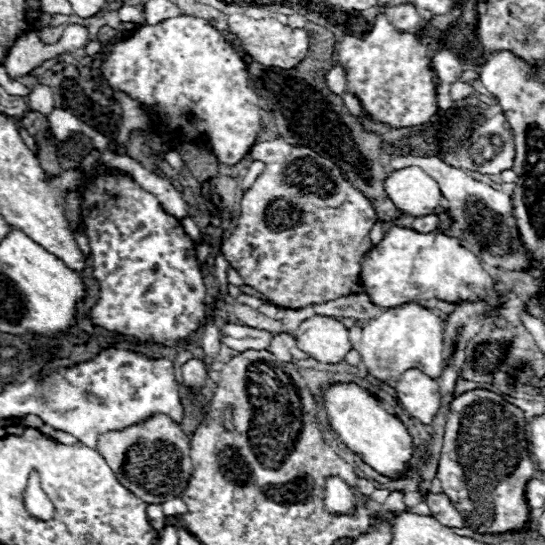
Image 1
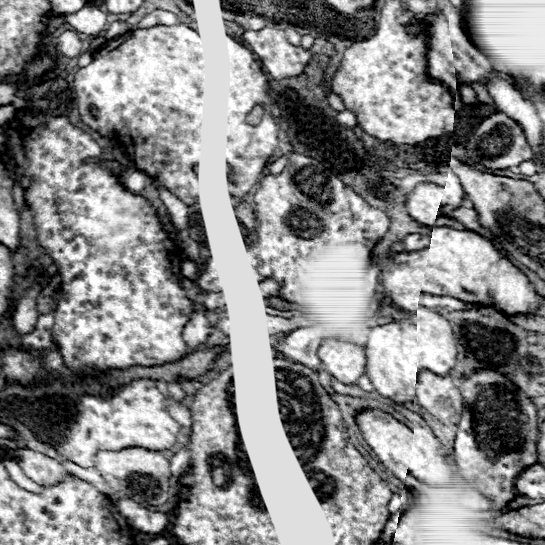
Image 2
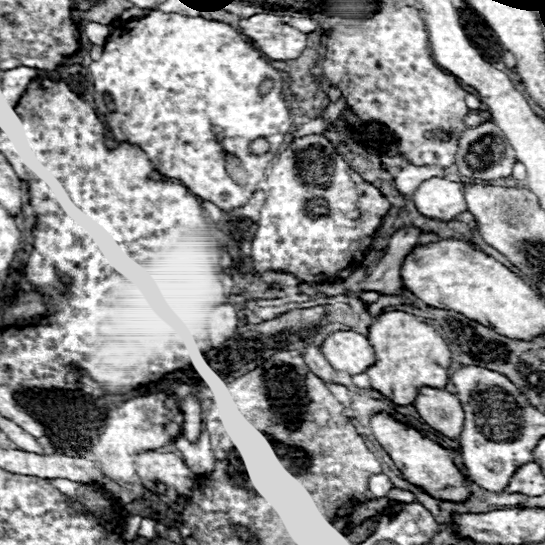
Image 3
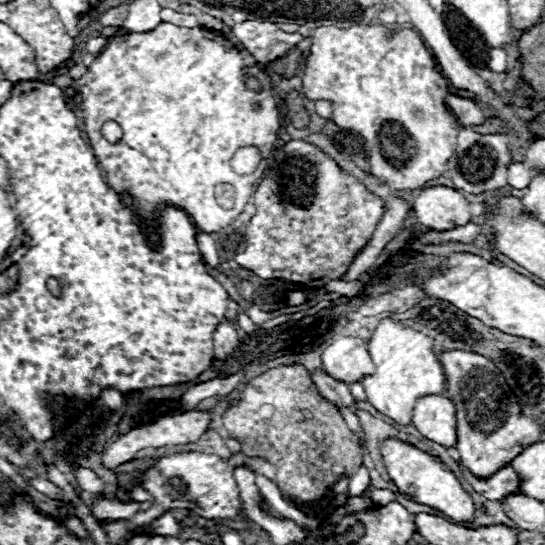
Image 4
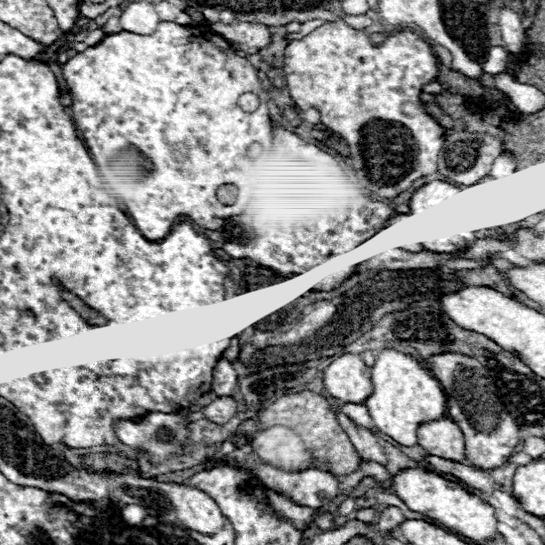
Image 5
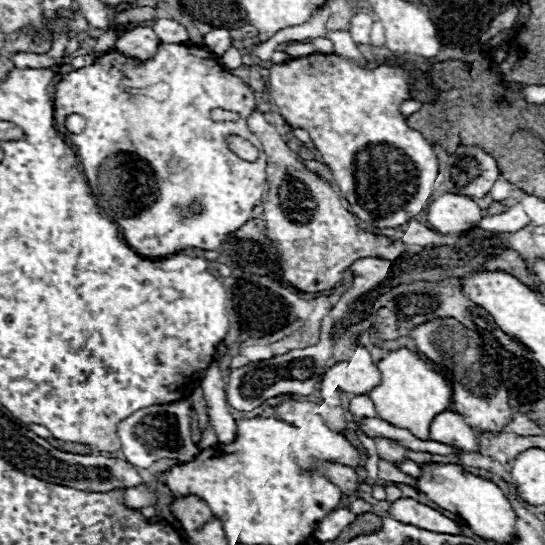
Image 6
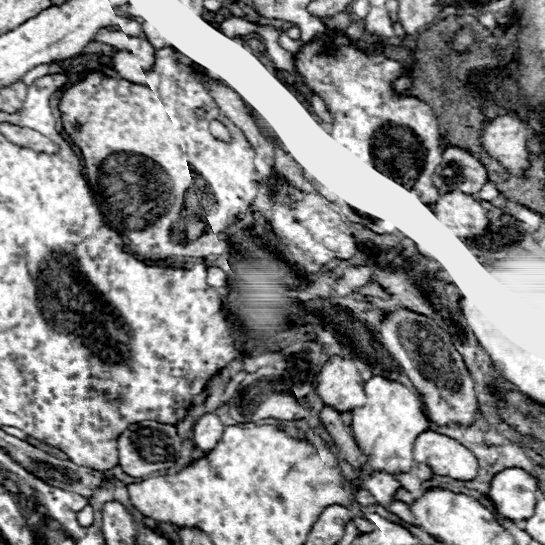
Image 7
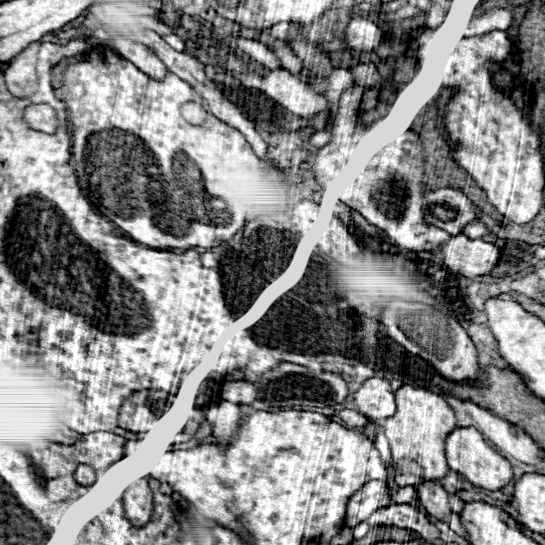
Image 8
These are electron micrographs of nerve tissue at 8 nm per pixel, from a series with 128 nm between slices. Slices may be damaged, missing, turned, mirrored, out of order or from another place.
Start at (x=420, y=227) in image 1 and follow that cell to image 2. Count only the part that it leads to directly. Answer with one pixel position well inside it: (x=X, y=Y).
(x=413, y=242)

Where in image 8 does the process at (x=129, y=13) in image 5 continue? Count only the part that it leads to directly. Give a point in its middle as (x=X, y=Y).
(x=143, y=58)

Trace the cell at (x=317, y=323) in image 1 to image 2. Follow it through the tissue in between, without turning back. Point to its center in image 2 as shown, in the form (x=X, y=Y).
(x=344, y=361)

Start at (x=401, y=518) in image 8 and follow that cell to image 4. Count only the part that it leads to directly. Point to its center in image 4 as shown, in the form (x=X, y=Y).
(x=496, y=541)

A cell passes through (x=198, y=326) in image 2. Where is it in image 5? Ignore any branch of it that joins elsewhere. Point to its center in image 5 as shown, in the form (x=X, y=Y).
(x=225, y=383)

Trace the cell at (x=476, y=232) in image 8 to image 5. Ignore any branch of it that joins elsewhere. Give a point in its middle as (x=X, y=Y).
(x=504, y=167)

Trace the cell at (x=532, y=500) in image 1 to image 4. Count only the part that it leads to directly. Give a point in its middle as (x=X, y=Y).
(x=506, y=483)

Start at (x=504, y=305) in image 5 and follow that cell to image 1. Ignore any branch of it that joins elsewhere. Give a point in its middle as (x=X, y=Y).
(x=405, y=266)

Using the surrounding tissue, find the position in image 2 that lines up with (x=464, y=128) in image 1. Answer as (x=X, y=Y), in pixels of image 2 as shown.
(x=481, y=115)

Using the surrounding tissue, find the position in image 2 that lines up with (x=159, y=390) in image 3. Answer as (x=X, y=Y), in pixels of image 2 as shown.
(x=144, y=398)

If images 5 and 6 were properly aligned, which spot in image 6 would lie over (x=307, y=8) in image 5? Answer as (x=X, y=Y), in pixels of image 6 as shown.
(x=304, y=26)

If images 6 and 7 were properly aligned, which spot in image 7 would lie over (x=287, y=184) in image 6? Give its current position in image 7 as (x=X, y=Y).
(x=277, y=177)

